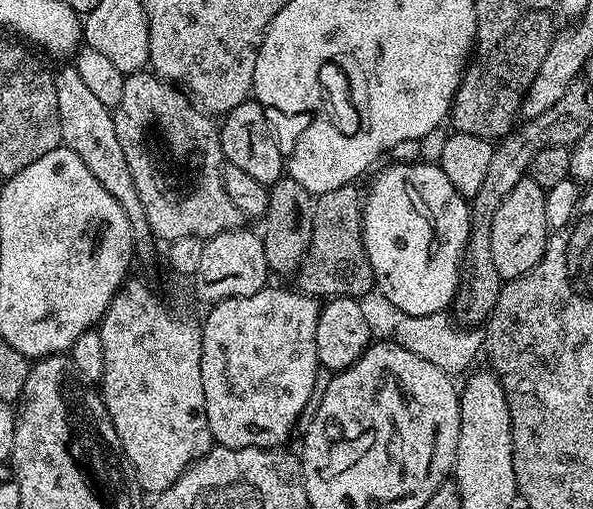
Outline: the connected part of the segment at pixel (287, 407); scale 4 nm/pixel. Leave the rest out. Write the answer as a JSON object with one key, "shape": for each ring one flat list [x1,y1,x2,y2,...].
{"shape":[[266,288,255,292,255,296,246,298,228,298,222,302,214,302,208,307,209,315,201,326,201,371,203,372,203,400,207,404,207,424,213,433,213,441,218,446,227,448,281,448,286,445,293,425,300,420,301,414,306,413,309,397,313,386,319,381,319,363,317,349,315,348,315,328,319,324,322,303,318,299,298,292,296,289,272,290]]}

